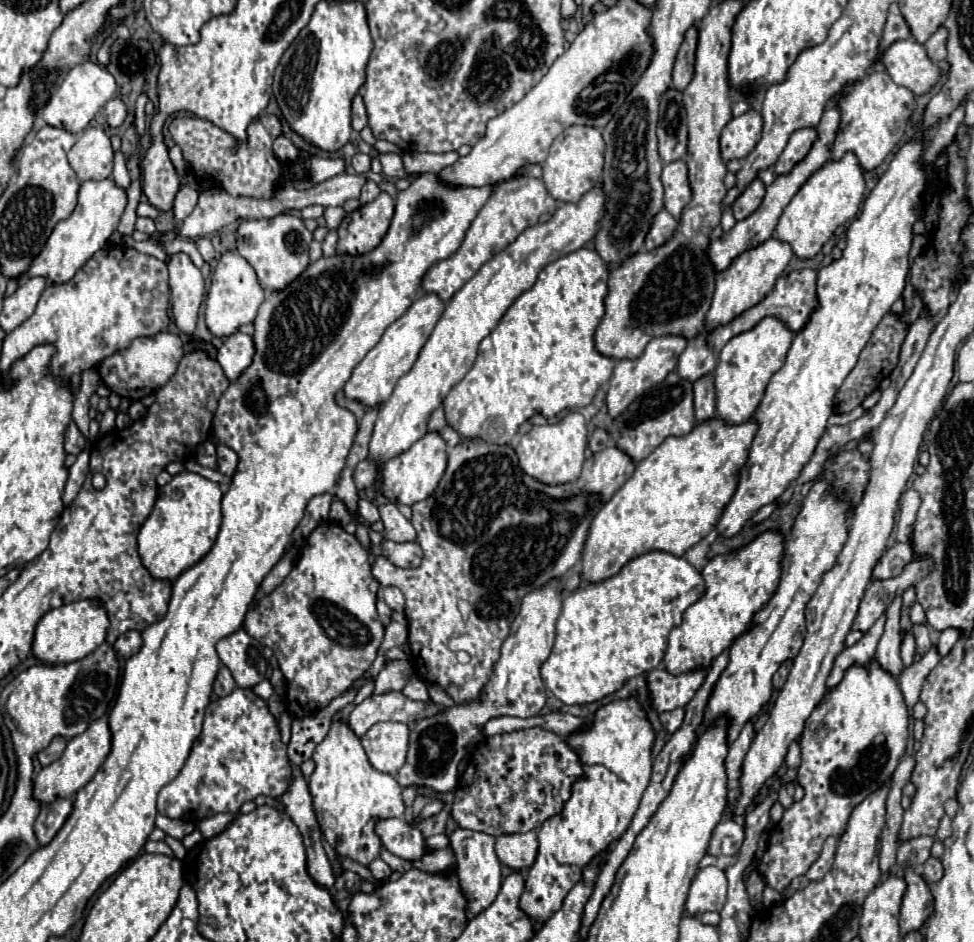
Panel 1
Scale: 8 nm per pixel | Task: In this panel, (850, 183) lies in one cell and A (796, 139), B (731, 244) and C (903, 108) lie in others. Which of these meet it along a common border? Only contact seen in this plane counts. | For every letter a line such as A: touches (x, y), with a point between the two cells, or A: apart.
A: apart
B: touches (796, 192)
C: touches (855, 156)

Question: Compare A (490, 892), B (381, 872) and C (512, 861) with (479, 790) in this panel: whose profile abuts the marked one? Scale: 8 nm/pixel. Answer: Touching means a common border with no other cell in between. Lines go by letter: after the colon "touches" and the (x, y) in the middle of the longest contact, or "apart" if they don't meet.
A: touches (477, 830)
B: apart
C: touches (516, 832)

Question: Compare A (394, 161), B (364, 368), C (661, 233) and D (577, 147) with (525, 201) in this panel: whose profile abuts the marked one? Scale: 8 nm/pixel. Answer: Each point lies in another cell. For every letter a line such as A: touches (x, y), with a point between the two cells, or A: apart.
A: apart
B: touches (435, 294)
C: apart
D: touches (549, 191)

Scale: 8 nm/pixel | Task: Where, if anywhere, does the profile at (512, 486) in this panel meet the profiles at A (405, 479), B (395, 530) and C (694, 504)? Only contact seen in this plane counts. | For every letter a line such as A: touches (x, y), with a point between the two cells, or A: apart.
A: touches (437, 483)
B: touches (414, 529)
C: touches (599, 510)

